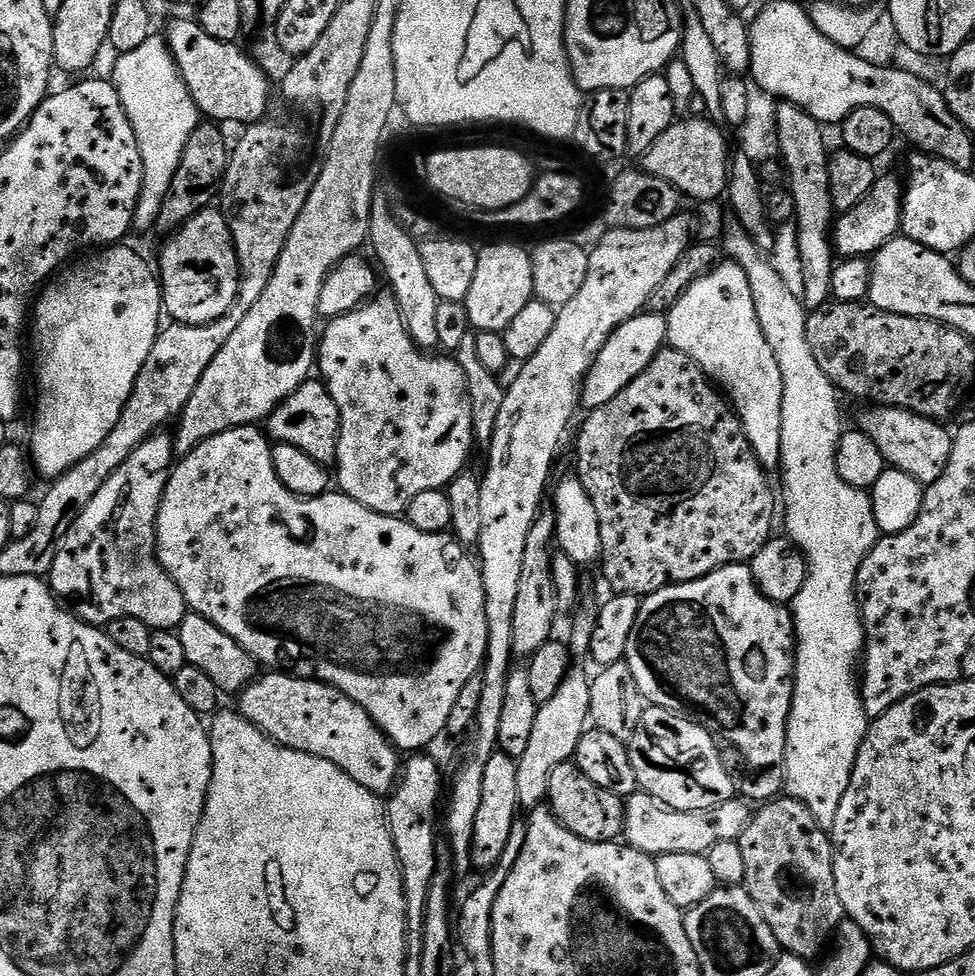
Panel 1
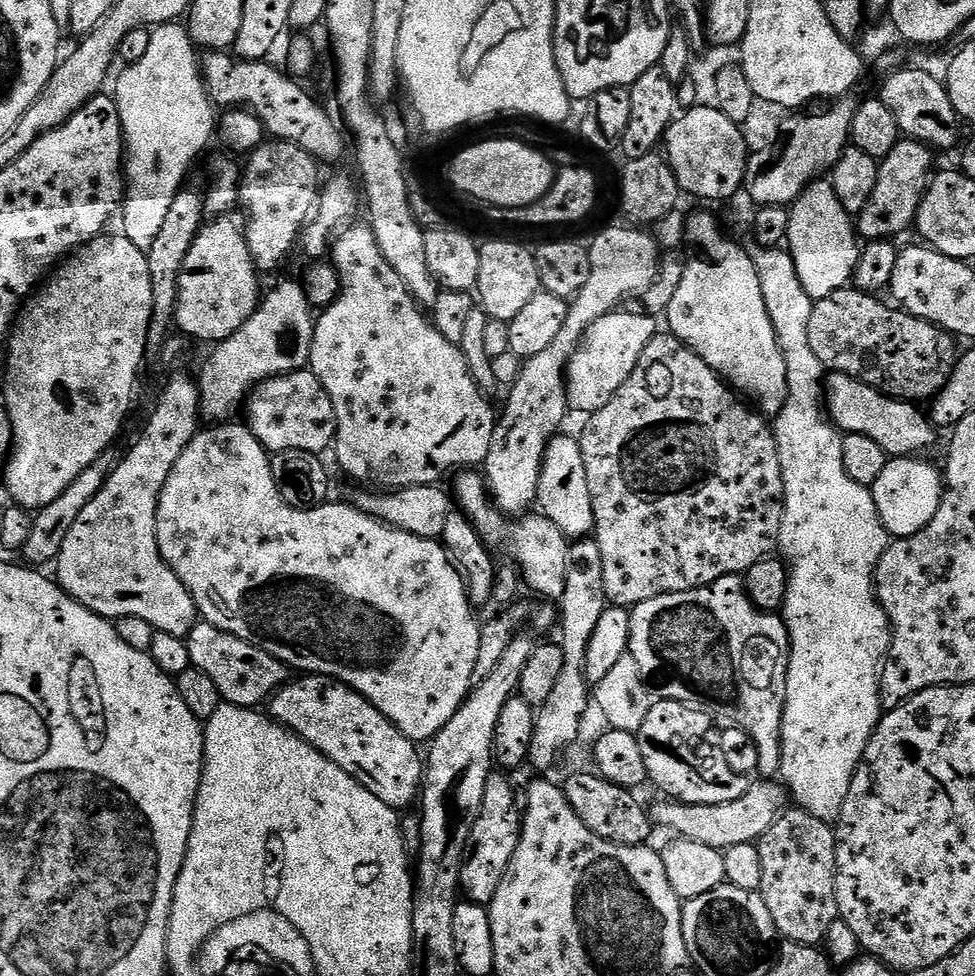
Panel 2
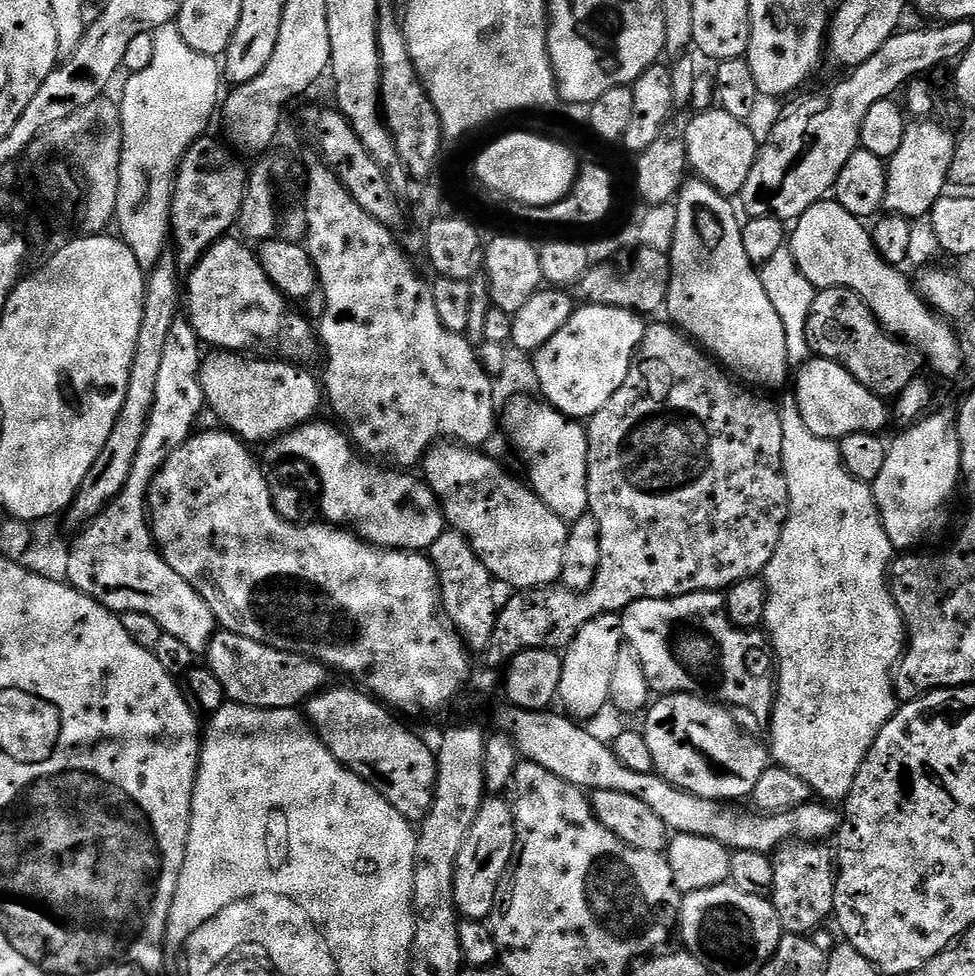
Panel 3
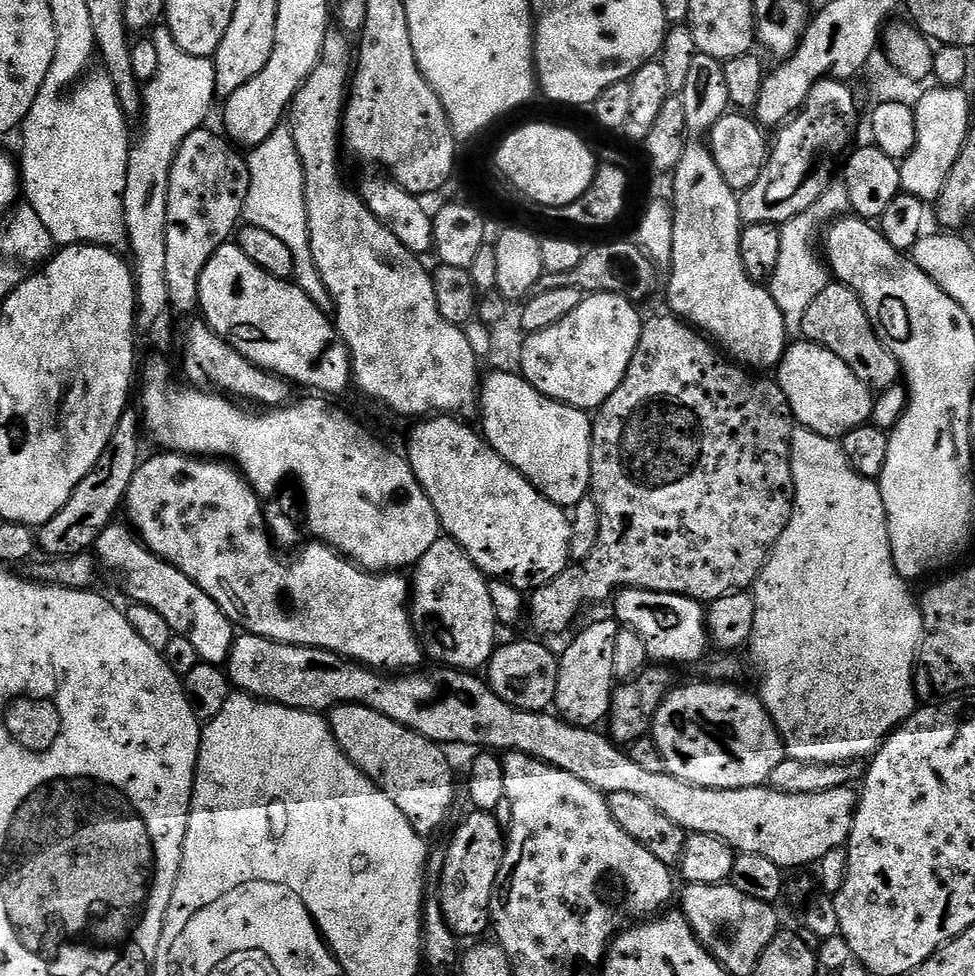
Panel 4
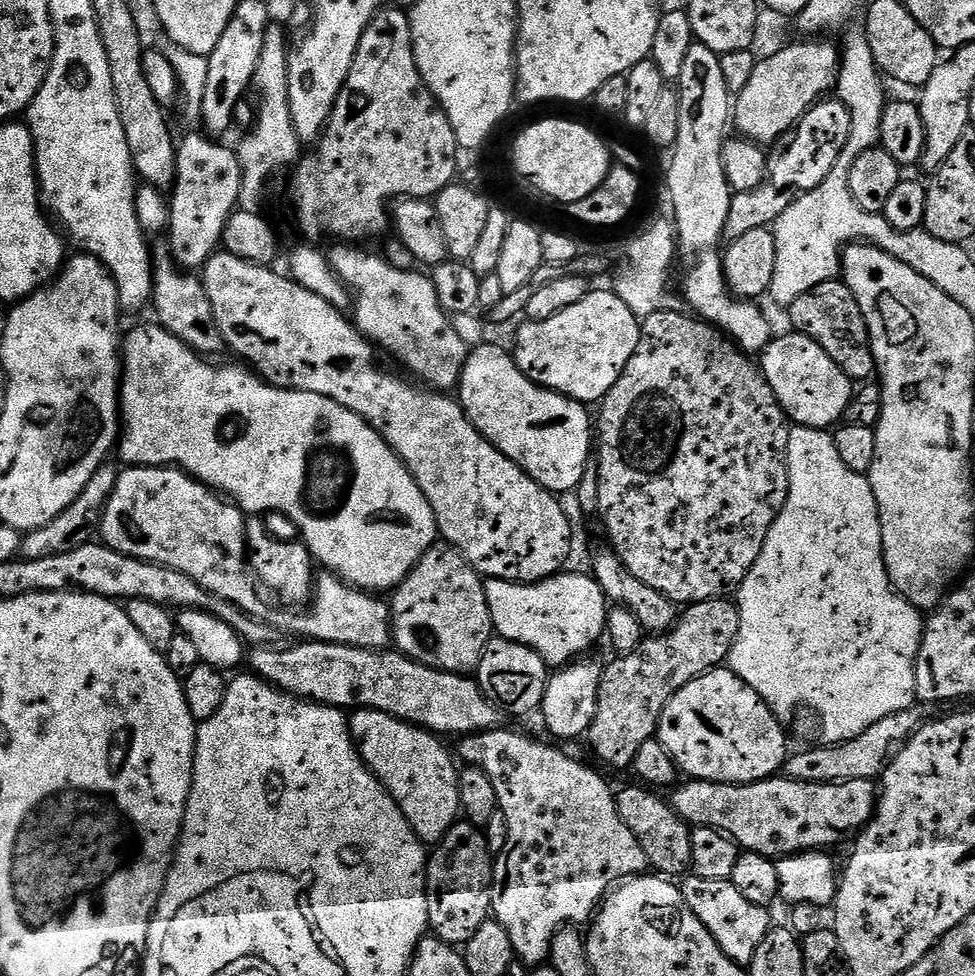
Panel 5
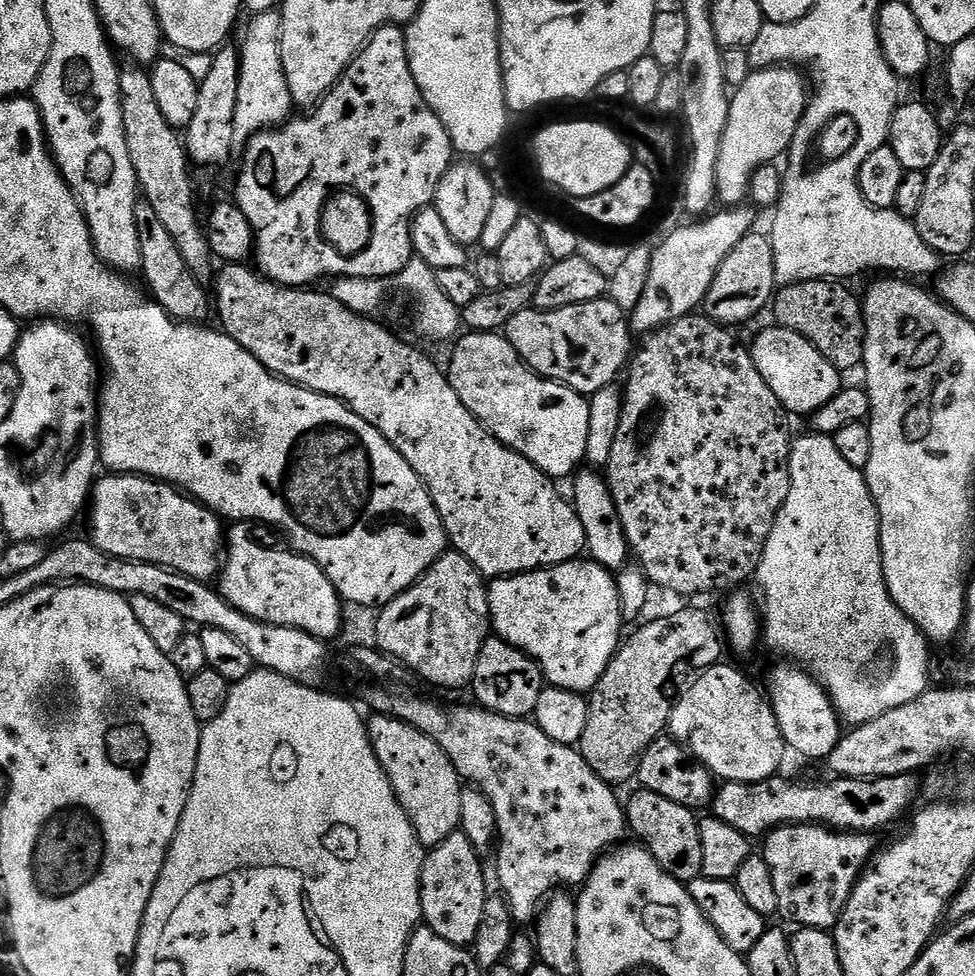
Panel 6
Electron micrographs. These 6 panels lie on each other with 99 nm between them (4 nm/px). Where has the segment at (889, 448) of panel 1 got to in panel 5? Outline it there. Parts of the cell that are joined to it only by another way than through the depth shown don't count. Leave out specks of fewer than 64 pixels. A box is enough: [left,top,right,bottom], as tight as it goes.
[758,330,854,429]

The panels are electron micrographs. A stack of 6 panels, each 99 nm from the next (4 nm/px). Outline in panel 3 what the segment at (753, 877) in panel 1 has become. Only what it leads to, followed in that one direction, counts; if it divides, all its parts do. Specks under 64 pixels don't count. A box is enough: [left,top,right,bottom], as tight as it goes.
[770,840,838,934]

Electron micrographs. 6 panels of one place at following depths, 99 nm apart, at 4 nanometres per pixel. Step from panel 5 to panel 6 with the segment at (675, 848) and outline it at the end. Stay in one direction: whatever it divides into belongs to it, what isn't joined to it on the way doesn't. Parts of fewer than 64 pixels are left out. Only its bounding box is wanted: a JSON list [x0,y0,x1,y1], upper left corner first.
[626,788,702,886]

